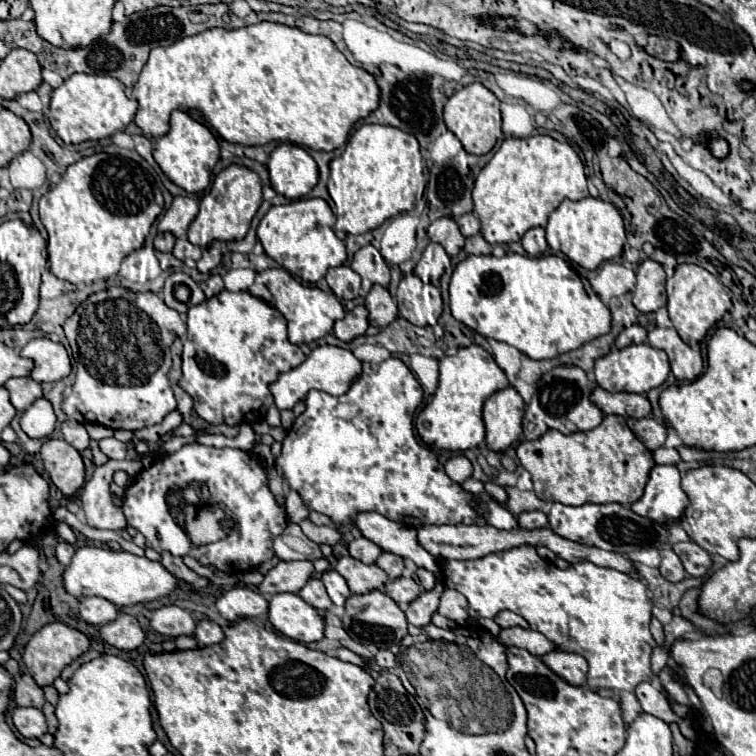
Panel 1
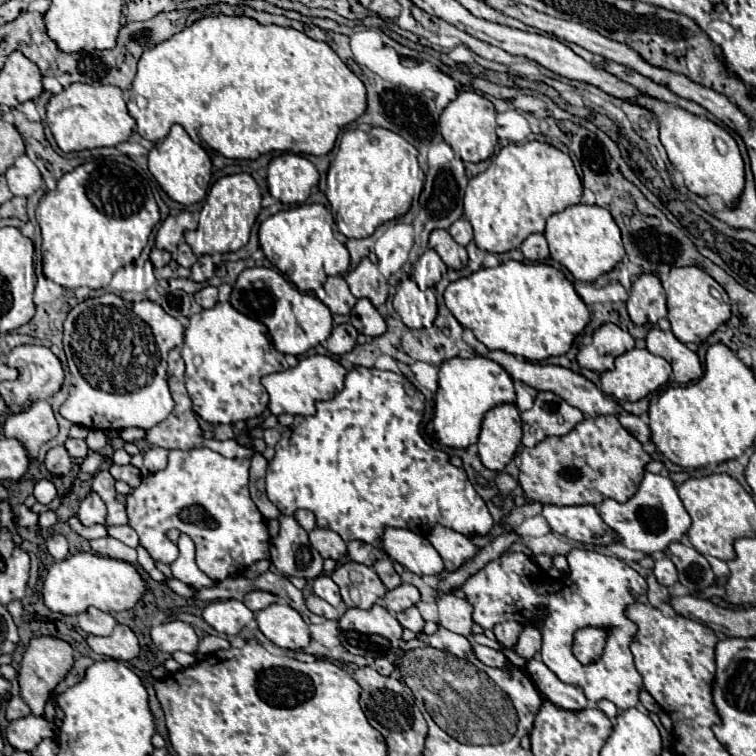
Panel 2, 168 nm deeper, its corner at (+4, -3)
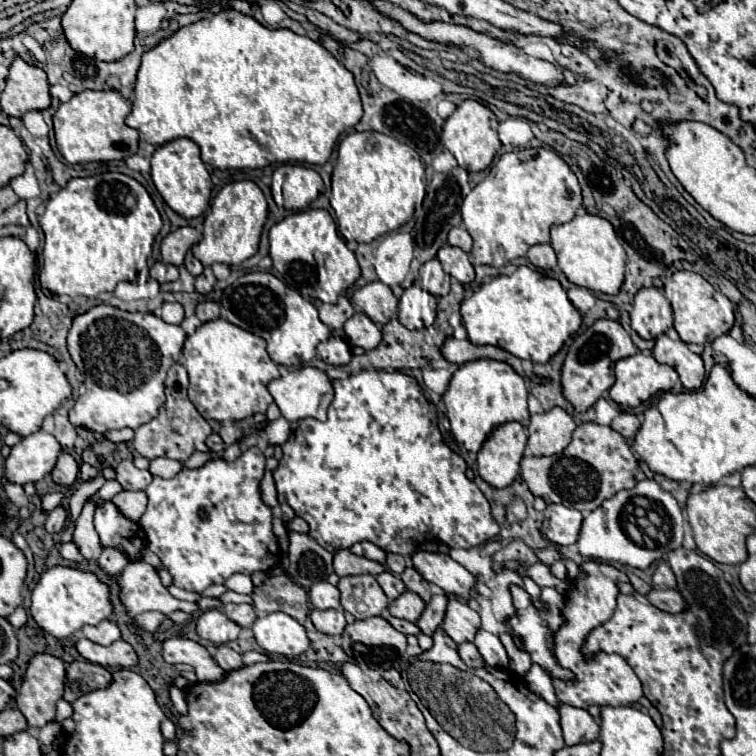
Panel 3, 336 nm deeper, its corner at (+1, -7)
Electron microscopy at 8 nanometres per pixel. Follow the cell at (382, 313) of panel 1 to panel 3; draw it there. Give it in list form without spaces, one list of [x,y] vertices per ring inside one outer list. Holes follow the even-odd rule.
[[[356,312],[346,324],[344,334],[352,346],[362,346],[366,350],[376,348],[382,342],[382,330],[364,312]]]

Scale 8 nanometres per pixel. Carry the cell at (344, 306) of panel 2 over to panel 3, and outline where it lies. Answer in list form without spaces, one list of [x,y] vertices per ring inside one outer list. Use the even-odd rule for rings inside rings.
[[[344,294],[338,296],[338,302],[336,304],[322,303],[318,309],[320,320],[326,326],[330,326],[332,330],[340,330],[344,326],[344,322],[348,318],[352,318],[354,312],[356,310],[354,310],[352,302]]]

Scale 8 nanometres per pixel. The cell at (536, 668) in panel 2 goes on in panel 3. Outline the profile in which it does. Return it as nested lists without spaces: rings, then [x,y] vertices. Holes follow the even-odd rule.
[[[558,702],[558,714],[560,714],[560,726],[564,732],[564,742],[568,746],[580,744],[580,742],[590,742],[598,738],[600,726],[596,720],[590,716],[588,710],[580,710],[574,706],[568,706],[564,702]]]

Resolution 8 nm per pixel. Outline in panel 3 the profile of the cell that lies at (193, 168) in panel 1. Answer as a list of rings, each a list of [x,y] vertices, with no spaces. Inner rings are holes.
[[[176,138],[160,146],[152,154],[152,180],[162,198],[166,200],[166,204],[184,218],[200,216],[210,204],[210,194],[212,194],[210,172],[200,160],[200,148],[190,138]]]

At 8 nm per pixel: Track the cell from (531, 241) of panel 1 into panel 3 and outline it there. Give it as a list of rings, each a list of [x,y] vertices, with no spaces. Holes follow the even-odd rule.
[[[536,244],[536,246],[530,246],[528,250],[528,260],[536,266],[536,268],[542,268],[542,270],[552,270],[556,266],[556,254],[554,254],[554,248],[550,244]]]

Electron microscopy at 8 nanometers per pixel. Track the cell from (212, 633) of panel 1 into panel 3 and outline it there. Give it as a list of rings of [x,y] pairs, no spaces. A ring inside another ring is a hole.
[[[218,646],[216,648],[216,654],[214,654],[214,660],[220,668],[224,668],[226,672],[230,670],[236,670],[242,666],[242,660],[240,660],[240,654],[236,650],[232,650],[230,646]]]

